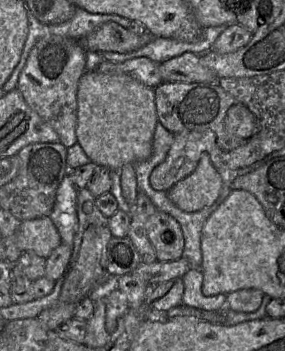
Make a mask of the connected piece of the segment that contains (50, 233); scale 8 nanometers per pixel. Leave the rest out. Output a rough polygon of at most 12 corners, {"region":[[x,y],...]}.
{"region":[[49,216],[21,221],[16,244],[47,259],[62,243]]}

